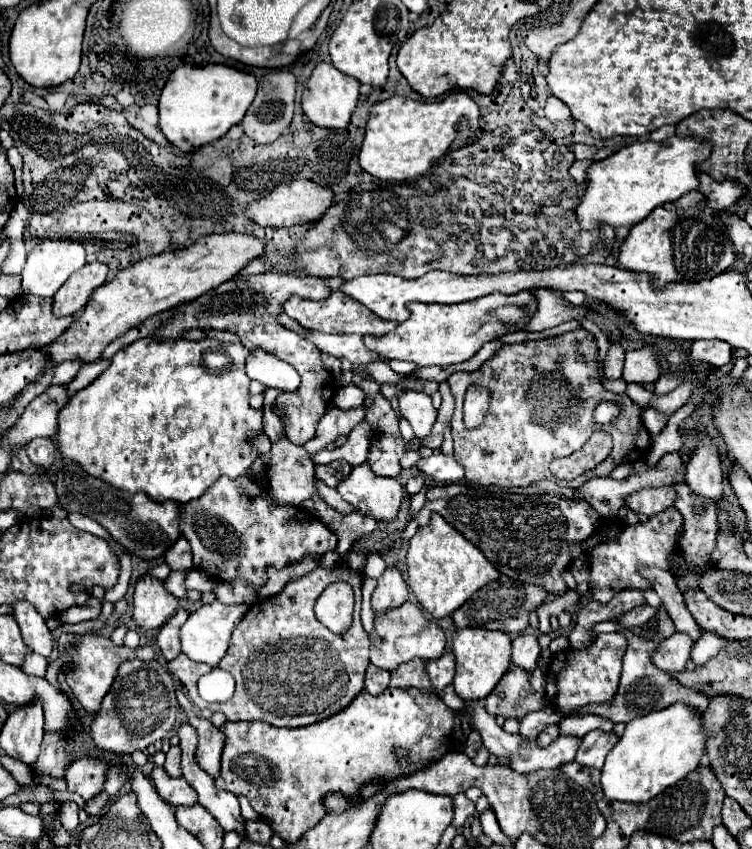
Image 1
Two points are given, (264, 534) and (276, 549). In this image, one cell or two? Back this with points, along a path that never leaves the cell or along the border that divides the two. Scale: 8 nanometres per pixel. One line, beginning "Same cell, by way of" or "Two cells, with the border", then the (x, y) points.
Same cell, by way of (270, 542)

